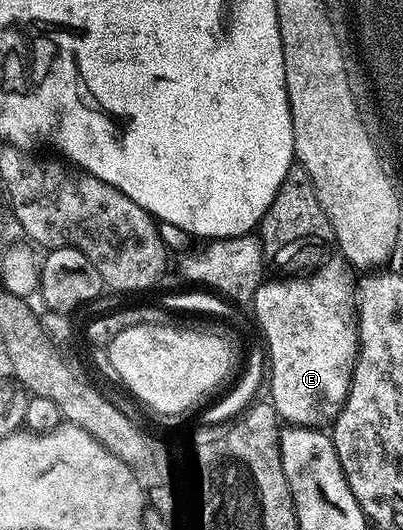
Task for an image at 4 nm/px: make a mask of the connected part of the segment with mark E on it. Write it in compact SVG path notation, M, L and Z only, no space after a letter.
M324 259L322 264L306 274L279 278L283 280L264 279L253 301L255 320L267 343L265 356L269 361L269 380L271 376L269 402L279 412L280 421L314 430L322 429L338 419L351 390L351 376L355 373L355 359L359 356L357 276L346 260L331 259Z

